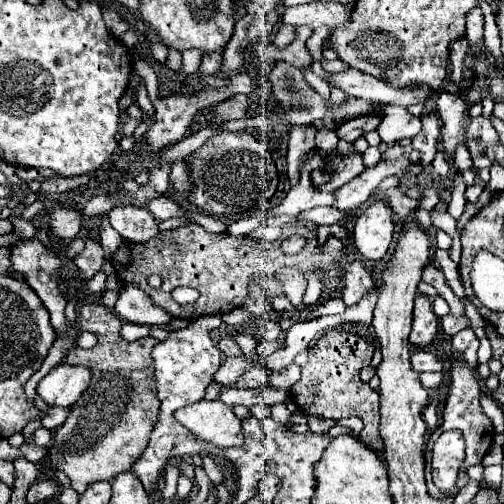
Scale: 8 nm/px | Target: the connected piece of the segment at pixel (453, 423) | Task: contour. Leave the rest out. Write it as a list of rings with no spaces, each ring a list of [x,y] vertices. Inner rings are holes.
[[[455,360],[453,366],[449,368],[449,378],[451,378],[451,386],[449,386],[449,392],[447,392],[447,400],[445,400],[445,410],[443,410],[443,422],[441,426],[431,434],[427,446],[425,446],[425,476],[427,476],[427,486],[429,486],[429,494],[433,498],[445,498],[447,492],[439,490],[433,482],[431,482],[431,448],[435,444],[435,440],[439,438],[441,432],[445,430],[459,430],[463,434],[463,440],[467,444],[467,456],[465,456],[464,463],[461,471],[459,472],[459,480],[457,480],[457,490],[463,488],[467,482],[469,482],[469,476],[467,476],[467,468],[471,464],[481,464],[483,456],[487,454],[487,450],[491,448],[493,444],[493,424],[491,420],[483,414],[481,410],[481,404],[479,404],[479,380],[477,380],[477,374],[461,360]]]

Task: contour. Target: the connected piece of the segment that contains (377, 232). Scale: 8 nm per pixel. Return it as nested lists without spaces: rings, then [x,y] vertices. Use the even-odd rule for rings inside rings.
[[[385,200],[369,204],[353,226],[353,244],[367,260],[383,260],[393,242],[393,210]]]

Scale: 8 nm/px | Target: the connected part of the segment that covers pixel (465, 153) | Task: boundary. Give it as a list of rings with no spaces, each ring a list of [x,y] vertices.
[[[463,144],[457,147],[455,161],[457,161],[457,167],[462,171],[471,170],[471,168],[473,168],[473,160],[471,160],[469,150],[467,150]]]

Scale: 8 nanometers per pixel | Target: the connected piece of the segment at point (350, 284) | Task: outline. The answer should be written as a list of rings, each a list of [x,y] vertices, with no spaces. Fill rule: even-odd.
[[[355,258],[347,268],[343,270],[343,288],[341,288],[341,298],[347,306],[359,302],[371,288],[373,288],[373,278],[361,258]]]

